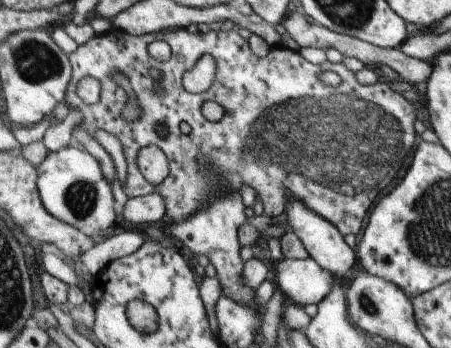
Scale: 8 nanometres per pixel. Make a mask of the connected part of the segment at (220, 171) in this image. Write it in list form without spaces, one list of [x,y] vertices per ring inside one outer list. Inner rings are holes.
[[[228,26],[214,27],[208,33],[202,34],[190,33],[187,29],[181,28],[147,33],[145,35],[133,35],[123,31],[123,29],[112,27],[107,32],[95,36],[89,43],[84,43],[83,45],[78,46],[76,51],[70,55],[70,59],[71,65],[74,68],[74,77],[71,78],[70,87],[67,90],[66,101],[71,105],[70,112],[81,111],[86,118],[86,121],[81,123],[81,125],[78,125],[78,127],[81,127],[81,129],[85,127],[87,129],[87,133],[89,133],[91,137],[95,137],[95,135],[97,135],[97,131],[102,129],[120,140],[127,163],[127,175],[124,189],[125,196],[127,198],[136,198],[159,193],[159,195],[165,199],[169,219],[175,223],[183,223],[186,222],[187,219],[191,219],[191,215],[195,215],[199,209],[203,209],[203,207],[205,207],[211,199],[225,195],[225,191],[231,191],[231,189],[233,189],[233,191],[240,192],[242,185],[249,185],[255,194],[257,194],[257,197],[259,197],[265,209],[265,213],[269,214],[271,217],[285,217],[287,207],[290,206],[291,199],[295,199],[295,197],[297,197],[301,203],[305,203],[305,205],[307,205],[307,209],[309,209],[309,211],[315,211],[317,215],[321,215],[323,219],[327,219],[327,221],[333,223],[333,225],[335,225],[335,227],[337,227],[343,235],[349,235],[351,233],[353,233],[353,235],[363,235],[363,232],[367,229],[367,224],[370,222],[372,208],[374,208],[385,195],[389,195],[391,191],[395,191],[395,187],[399,187],[399,183],[401,183],[403,181],[403,177],[407,175],[407,169],[411,167],[411,161],[415,157],[415,151],[419,149],[420,133],[419,131],[415,131],[417,109],[415,109],[415,105],[413,105],[409,99],[405,99],[405,97],[403,97],[402,93],[395,93],[395,91],[391,89],[392,83],[377,82],[375,85],[363,85],[363,83],[359,83],[359,80],[357,79],[357,72],[349,70],[349,67],[346,67],[344,61],[340,63],[332,63],[326,60],[321,64],[313,64],[307,61],[303,55],[300,55],[297,50],[291,50],[285,46],[273,47],[271,53],[269,53],[265,59],[261,59],[261,57],[257,57],[256,53],[253,53],[249,40],[245,39],[245,37],[241,37],[241,35],[239,35],[239,31],[229,29]],[[157,40],[163,40],[171,47],[172,56],[166,62],[154,59],[151,55],[149,55],[149,51],[147,51],[149,43]],[[207,53],[211,54],[213,59],[215,59],[215,63],[217,63],[215,83],[213,83],[213,85],[211,85],[211,89],[207,89],[205,93],[191,93],[185,89],[183,80],[184,75],[187,71],[191,71],[191,69],[197,65],[197,55],[204,56]],[[151,68],[159,71],[161,75],[160,80],[158,80],[161,81],[159,83],[161,85],[161,89],[159,89],[159,91],[155,91],[157,81],[154,81],[151,78],[151,73],[149,73]],[[117,70],[121,71],[121,73],[125,73],[125,75],[129,77],[130,85],[133,87],[135,93],[135,100],[140,107],[140,114],[134,121],[127,121],[121,117],[121,112],[123,111],[123,107],[125,107],[125,103],[127,103],[129,97],[127,97],[125,89],[123,89],[121,85],[117,85],[117,81],[113,79],[113,75],[117,73]],[[325,71],[334,71],[337,73],[341,77],[341,83],[335,87],[325,85],[325,83],[323,83],[323,79],[321,79],[321,75],[323,75]],[[84,77],[92,77],[100,81],[101,98],[95,104],[85,104],[85,101],[77,95],[77,83],[79,83],[79,81],[81,81]],[[207,101],[215,101],[227,110],[225,116],[215,124],[209,121],[209,119],[203,115],[203,111],[201,111],[201,109],[203,109],[203,105],[205,105]],[[159,127],[165,127],[165,129],[167,129],[167,137],[163,137],[163,135],[159,133]],[[150,145],[158,145],[161,147],[161,149],[163,149],[163,151],[167,154],[170,161],[171,173],[169,173],[169,177],[167,177],[167,179],[159,185],[149,183],[149,181],[145,179],[143,173],[141,173],[141,169],[139,169],[139,153],[141,153],[141,149]]]

